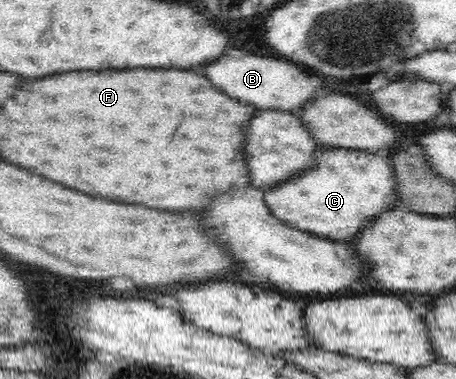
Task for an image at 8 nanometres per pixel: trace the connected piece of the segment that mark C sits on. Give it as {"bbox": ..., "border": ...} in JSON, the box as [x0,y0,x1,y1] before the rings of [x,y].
{"bbox":[264,148,396,243],"border":[[[326,148],[315,153],[312,166],[264,189],[270,213],[290,227],[330,241],[348,243],[370,223],[370,217],[396,208],[394,170],[383,154]]]}

